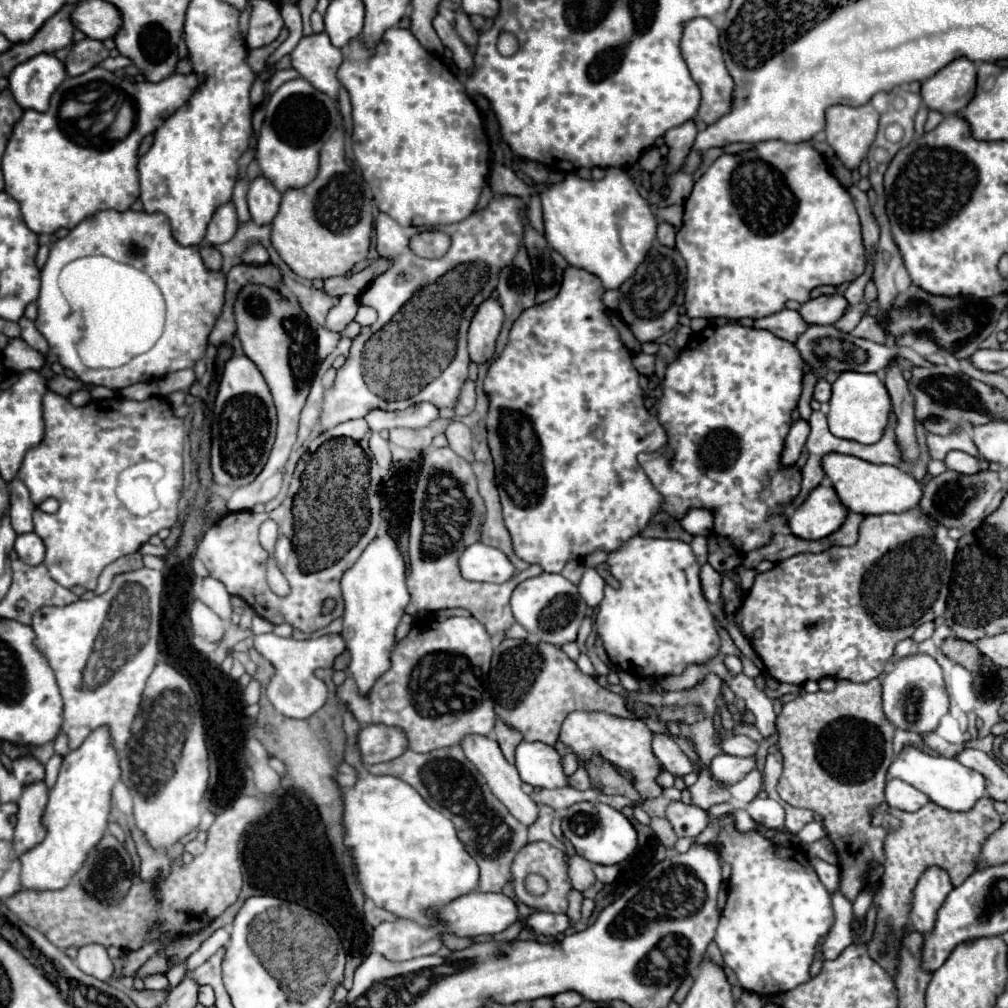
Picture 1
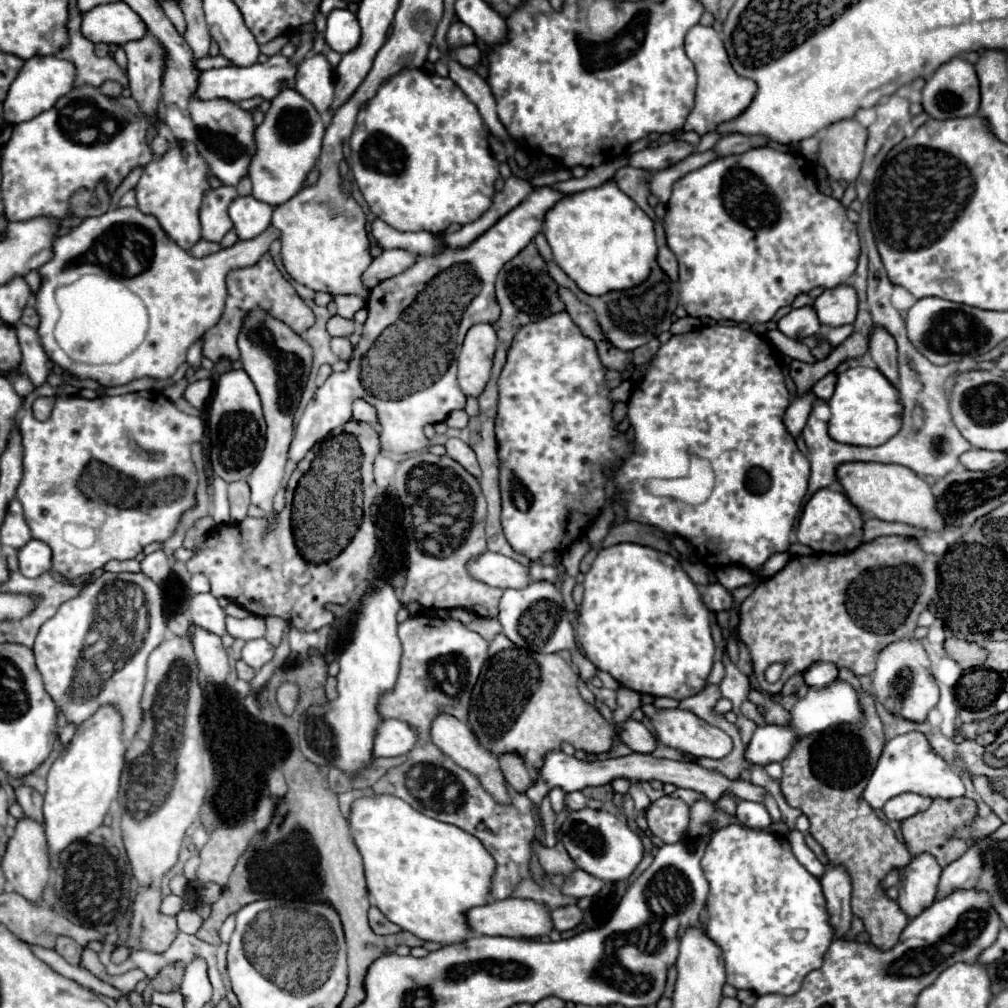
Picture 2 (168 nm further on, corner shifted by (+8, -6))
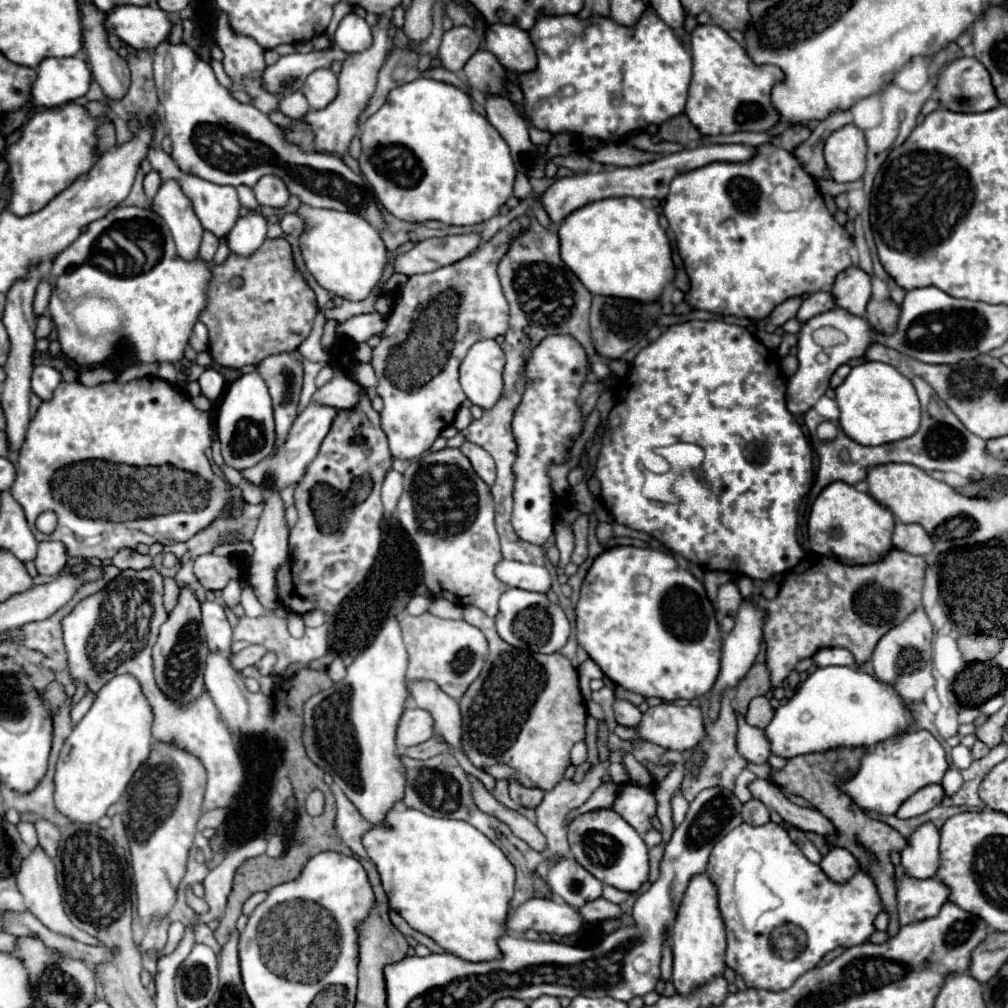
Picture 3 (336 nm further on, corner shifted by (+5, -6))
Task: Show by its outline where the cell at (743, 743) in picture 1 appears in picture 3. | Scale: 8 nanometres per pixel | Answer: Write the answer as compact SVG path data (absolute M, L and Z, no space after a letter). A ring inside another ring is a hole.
M663 702L659 706L651 706L647 712L643 712L643 718L641 718L641 724L633 728L617 728L615 730L623 740L633 740L635 738L643 738L647 742L653 742L653 744L659 744L663 748L673 748L673 750L679 750L679 752L685 752L685 750L691 750L693 746L699 746L703 736L705 736L705 726L703 726L703 718L701 718L701 710L695 708L695 706L675 706L675 704L669 704L669 702Z

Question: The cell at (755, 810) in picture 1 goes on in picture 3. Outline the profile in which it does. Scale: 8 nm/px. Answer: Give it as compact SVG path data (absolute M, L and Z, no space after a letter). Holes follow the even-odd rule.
M749 800L747 804L743 804L741 814L743 814L743 822L747 822L751 826L759 826L759 824L769 822L769 808L759 800Z

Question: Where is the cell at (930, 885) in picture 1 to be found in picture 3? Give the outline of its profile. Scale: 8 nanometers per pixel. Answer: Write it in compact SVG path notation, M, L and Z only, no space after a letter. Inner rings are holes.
M925 822L913 830L905 848L901 850L901 864L907 868L907 876L913 878L931 878L939 868L939 830L935 824Z

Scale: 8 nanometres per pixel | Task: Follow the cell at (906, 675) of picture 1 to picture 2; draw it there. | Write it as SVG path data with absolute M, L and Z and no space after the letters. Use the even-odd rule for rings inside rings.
M904 638L886 646L876 660L876 670L872 672L872 694L876 700L894 716L924 722L928 712L938 704L938 686L930 672L930 660L918 640Z

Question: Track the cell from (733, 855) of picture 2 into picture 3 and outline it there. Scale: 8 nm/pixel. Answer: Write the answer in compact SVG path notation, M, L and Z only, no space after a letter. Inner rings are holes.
M767 822L763 826L751 826L751 824L739 824L733 828L727 836L723 836L709 856L707 872L713 878L713 882L719 888L719 908L721 916L725 920L727 928L727 954L725 964L733 968L737 974L743 976L747 986L753 988L765 988L765 990L785 990L789 988L801 974L815 968L819 960L843 946L851 948L863 942L869 942L871 934L875 932L873 920L883 910L877 886L873 878L863 872L861 868L855 872L853 878L847 882L835 882L831 880L819 864L813 864L805 858L805 854L799 850L799 846L789 838L789 834L775 822ZM787 922L799 924L807 934L807 948L793 960L783 960L777 954L773 954L769 946L771 930L777 926L783 926Z

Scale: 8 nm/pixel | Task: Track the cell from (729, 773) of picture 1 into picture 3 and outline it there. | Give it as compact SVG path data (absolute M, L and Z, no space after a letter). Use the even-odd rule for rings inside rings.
M825 666L813 670L805 682L799 684L799 690L795 696L785 704L775 710L775 716L771 724L765 728L767 738L771 740L771 750L777 756L783 758L793 758L799 754L809 754L809 752L823 752L823 750L833 750L833 748L873 748L879 742L897 738L907 732L915 724L915 718L903 698L895 694L893 686L887 686L887 682L879 682L875 676L851 668L851 666Z

